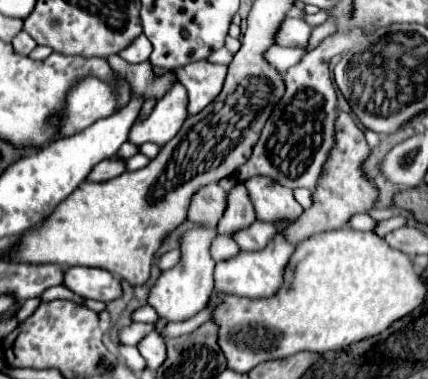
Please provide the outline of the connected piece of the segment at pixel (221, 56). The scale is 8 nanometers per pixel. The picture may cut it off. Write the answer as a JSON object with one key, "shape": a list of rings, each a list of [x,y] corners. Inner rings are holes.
{"shape":[[[225,47],[213,51],[213,53],[207,57],[207,61],[211,61],[211,63],[221,63],[221,65],[227,65],[231,59],[233,59],[233,53],[229,53]]]}

